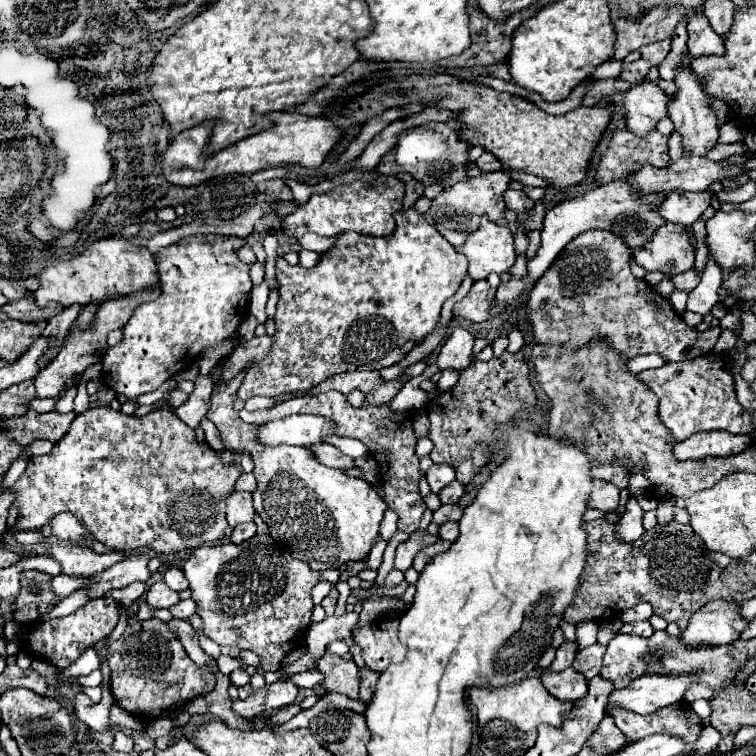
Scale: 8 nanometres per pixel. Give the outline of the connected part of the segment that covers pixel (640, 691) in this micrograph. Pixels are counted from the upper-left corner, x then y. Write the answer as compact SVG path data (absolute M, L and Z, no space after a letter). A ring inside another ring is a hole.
M642 676L636 678L628 688L614 690L608 698L608 704L646 716L658 708L680 702L684 692L694 682L696 680L692 676Z

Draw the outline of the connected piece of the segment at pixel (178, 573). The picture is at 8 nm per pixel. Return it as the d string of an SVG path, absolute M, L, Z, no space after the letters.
M172 566L172 568L166 570L166 574L164 574L164 582L166 582L172 590L178 590L178 592L188 588L188 580L186 580L184 572L182 572L180 568L176 568L176 566Z

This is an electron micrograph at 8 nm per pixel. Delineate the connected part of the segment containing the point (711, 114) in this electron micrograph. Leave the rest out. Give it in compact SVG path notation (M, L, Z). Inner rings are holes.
M690 54L684 56L684 66L678 70L676 80L678 92L672 96L672 106L668 106L670 120L676 126L676 132L682 136L682 148L690 156L706 156L708 150L712 150L718 142L718 120L716 112L710 106L710 100L706 98L704 90L696 82L696 76L690 72Z

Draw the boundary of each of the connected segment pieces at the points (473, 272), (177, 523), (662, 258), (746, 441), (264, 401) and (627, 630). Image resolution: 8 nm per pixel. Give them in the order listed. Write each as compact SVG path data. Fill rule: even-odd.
M482 218L480 228L458 250L468 258L468 276L474 282L484 280L490 272L504 274L516 262L512 232L488 218Z
M90 408L82 414L78 414L68 430L68 434L54 444L52 452L46 456L36 456L28 460L26 472L22 474L22 478L10 488L16 490L16 506L20 512L20 520L16 522L18 530L38 530L44 524L50 522L50 518L58 512L72 512L74 516L78 516L78 520L86 526L86 530L100 540L102 544L106 544L112 550L120 550L120 552L130 552L130 550L138 550L138 548L148 548L154 550L156 554L174 554L174 552L182 552L182 550L190 550L190 548L198 548L198 546L206 546L206 544L216 544L224 538L224 530L228 526L226 522L226 498L234 492L234 482L238 480L238 476L242 474L242 466L232 462L232 464L224 464L220 454L214 452L208 444L200 444L194 430L188 428L182 420L176 418L176 414L172 410L154 410L148 412L146 416L126 416L122 412L116 412L112 408Z
M666 224L656 230L646 248L636 250L634 260L648 272L662 270L670 274L682 274L694 266L694 246L684 226ZM670 260L676 262L674 268L668 268Z
M724 430L698 432L688 440L676 442L674 454L680 460L704 460L706 456L734 456L752 444L752 436L736 436Z
M254 396L246 400L246 410L260 410L260 408L274 408L278 404L276 398L264 398L264 396Z
M630 622L620 628L620 634L638 634L638 636L648 638L654 634L654 630L652 630L650 622Z

